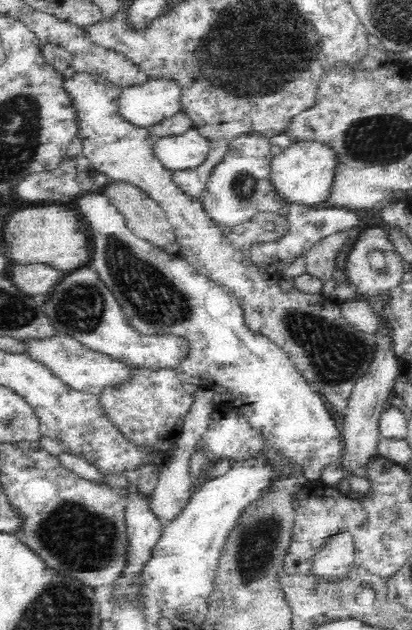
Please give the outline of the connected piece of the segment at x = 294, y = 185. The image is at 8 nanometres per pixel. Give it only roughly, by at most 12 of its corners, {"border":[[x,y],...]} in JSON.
{"border":[[298,140],[270,174],[290,202],[331,198],[341,165],[333,144]]}

